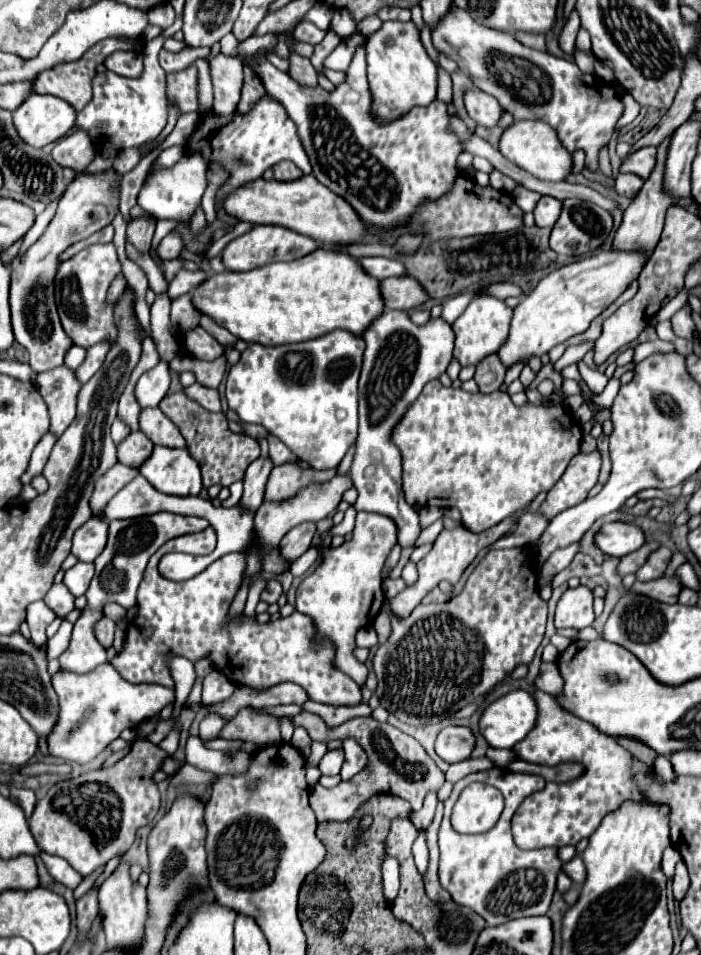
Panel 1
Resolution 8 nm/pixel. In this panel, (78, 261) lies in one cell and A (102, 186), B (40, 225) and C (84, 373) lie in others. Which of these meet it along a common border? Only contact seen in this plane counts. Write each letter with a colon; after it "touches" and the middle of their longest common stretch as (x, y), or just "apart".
A: touches (57, 307)
B: apart
C: touches (98, 343)

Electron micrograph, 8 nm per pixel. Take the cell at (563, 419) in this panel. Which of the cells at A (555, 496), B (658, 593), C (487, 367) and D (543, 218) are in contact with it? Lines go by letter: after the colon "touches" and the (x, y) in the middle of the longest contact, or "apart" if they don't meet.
A: touches (564, 471)
B: apart
C: touches (489, 392)
D: apart

